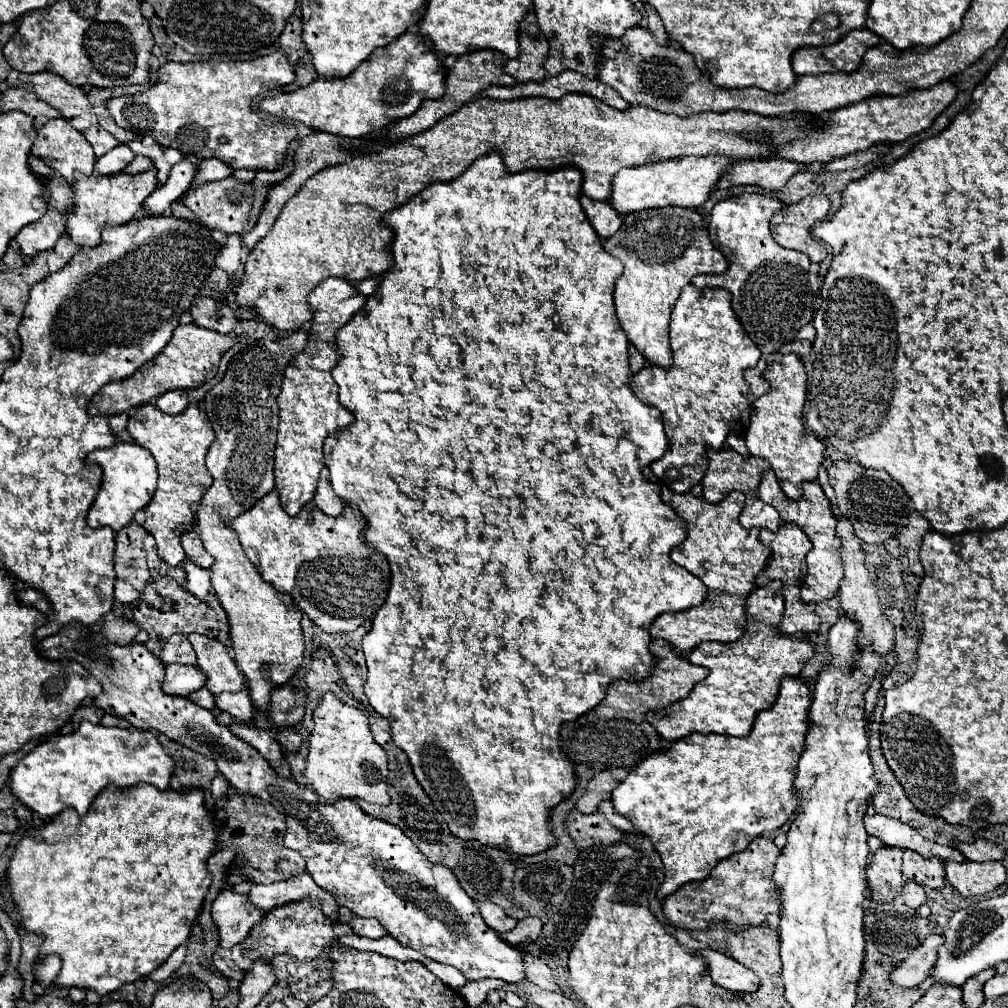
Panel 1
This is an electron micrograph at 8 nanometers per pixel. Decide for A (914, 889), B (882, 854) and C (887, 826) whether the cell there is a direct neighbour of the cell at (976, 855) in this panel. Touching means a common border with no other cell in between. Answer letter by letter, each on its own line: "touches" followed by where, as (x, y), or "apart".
A: apart
B: apart
C: touches (961, 853)

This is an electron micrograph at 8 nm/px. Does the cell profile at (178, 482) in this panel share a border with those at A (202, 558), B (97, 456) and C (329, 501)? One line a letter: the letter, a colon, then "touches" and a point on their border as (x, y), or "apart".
A: touches (180, 540)
B: touches (156, 469)
C: apart

